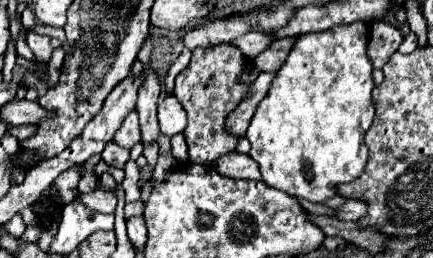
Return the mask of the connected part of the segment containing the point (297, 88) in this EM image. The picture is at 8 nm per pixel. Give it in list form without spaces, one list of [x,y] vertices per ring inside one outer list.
[[[357,22],[357,24],[347,24],[347,26],[333,26],[325,32],[317,32],[317,34],[303,34],[303,36],[297,36],[287,60],[283,62],[283,66],[279,68],[279,72],[275,74],[273,78],[273,84],[267,92],[267,96],[261,100],[261,104],[257,106],[257,112],[247,128],[247,140],[251,142],[251,152],[249,156],[259,164],[259,170],[261,170],[261,176],[265,180],[265,184],[269,184],[271,188],[277,188],[277,190],[283,190],[291,196],[301,196],[309,202],[323,202],[331,196],[335,196],[335,184],[339,180],[355,180],[363,170],[365,170],[365,164],[367,164],[367,146],[363,144],[363,136],[365,132],[369,130],[371,122],[373,122],[373,116],[375,116],[375,106],[373,106],[373,98],[371,98],[371,90],[375,86],[373,82],[373,66],[371,66],[371,60],[367,56],[367,40],[369,40],[369,26],[371,24],[365,24],[365,22]]]

